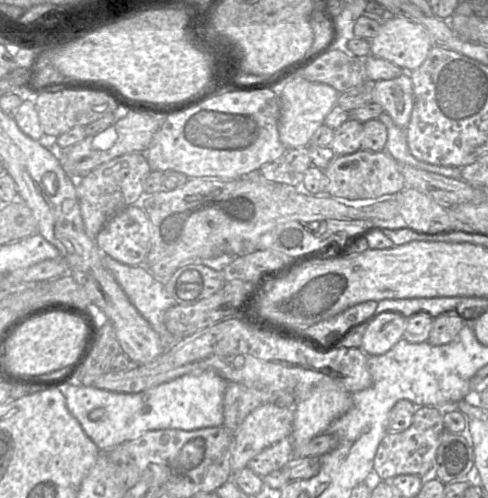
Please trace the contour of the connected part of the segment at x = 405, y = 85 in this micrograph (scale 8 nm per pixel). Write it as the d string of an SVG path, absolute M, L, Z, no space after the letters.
M408 72L371 84L372 102L379 104L393 122L406 129L414 105L413 83Z

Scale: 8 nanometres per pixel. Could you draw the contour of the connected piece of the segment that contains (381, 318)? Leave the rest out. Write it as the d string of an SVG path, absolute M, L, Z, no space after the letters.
M394 312L373 317L367 322L360 348L368 356L385 354L403 338L406 322L407 318Z

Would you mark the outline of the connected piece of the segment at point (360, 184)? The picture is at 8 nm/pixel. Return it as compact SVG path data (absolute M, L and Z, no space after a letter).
M360 149L355 153L336 156L323 170L327 178L326 194L352 202L374 200L382 196L400 193L407 185L400 172L400 164L385 150L372 152Z

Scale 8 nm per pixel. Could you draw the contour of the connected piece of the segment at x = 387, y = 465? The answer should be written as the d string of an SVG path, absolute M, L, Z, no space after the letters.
M416 407L410 427L400 433L387 433L378 446L373 470L382 481L390 481L400 475L416 475L428 478L434 470L436 452L445 432L443 415L434 407Z

